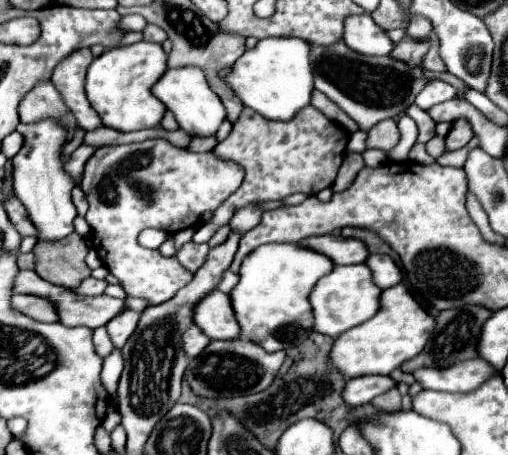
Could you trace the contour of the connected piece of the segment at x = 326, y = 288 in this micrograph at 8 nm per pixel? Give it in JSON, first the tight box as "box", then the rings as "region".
{"box":[310,264,382,338],"region":[[[366,264],[334,266],[330,274],[318,280],[318,284],[310,294],[310,304],[314,308],[314,318],[316,318],[314,330],[336,338],[342,332],[370,320],[380,308],[380,294],[382,290],[376,288],[372,280],[372,270]]]}

